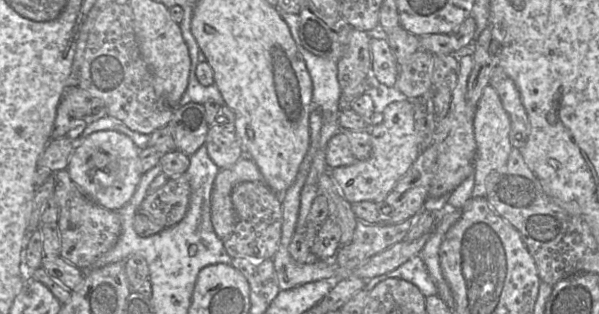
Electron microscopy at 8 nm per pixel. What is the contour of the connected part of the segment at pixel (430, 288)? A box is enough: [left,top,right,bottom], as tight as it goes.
[363,255,438,297]

